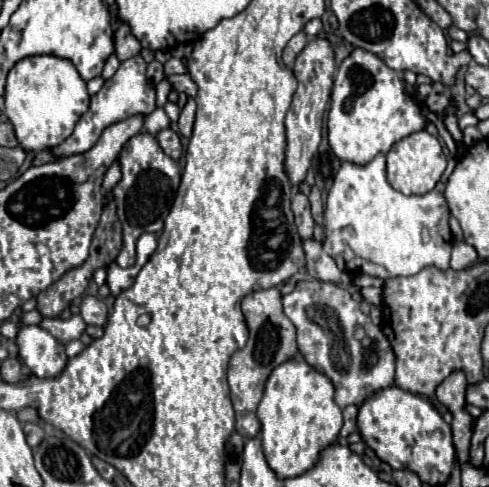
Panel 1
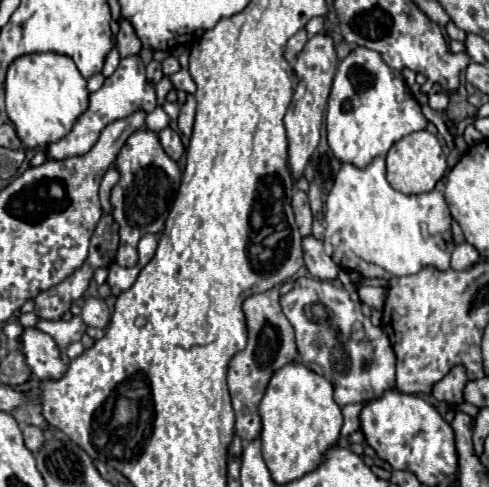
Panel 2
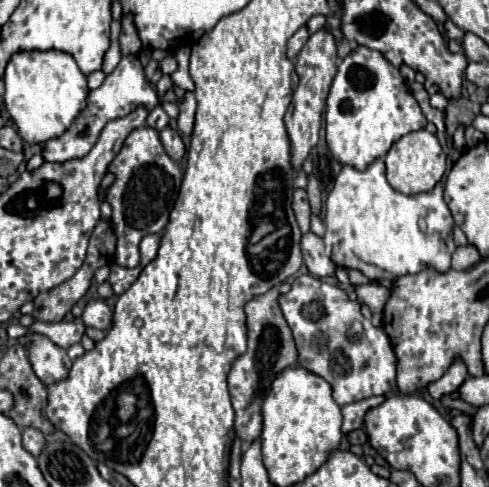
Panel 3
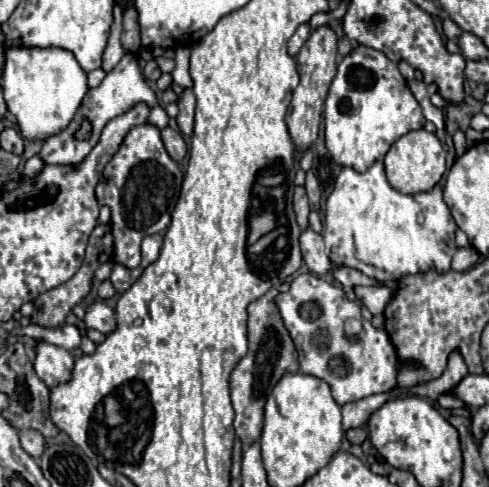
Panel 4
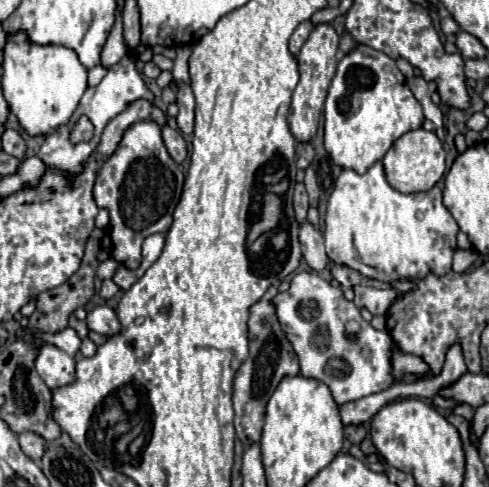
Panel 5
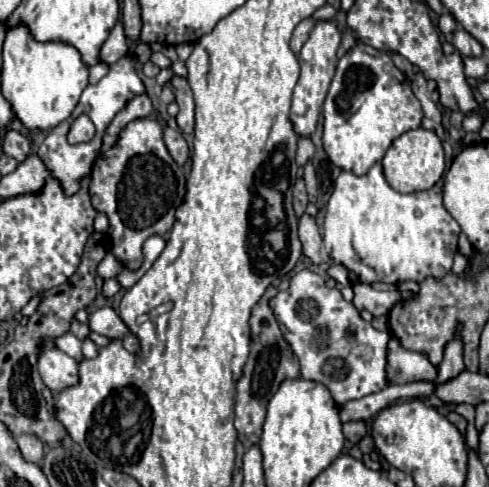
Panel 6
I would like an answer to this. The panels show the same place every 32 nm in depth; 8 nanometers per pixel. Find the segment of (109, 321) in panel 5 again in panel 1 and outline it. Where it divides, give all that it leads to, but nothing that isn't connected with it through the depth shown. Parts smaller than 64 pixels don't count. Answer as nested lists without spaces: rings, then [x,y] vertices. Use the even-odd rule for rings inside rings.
[[[84,296],[82,304],[80,304],[80,316],[84,318],[86,324],[104,326],[106,318],[108,318],[108,308],[106,308],[106,304],[100,298]]]

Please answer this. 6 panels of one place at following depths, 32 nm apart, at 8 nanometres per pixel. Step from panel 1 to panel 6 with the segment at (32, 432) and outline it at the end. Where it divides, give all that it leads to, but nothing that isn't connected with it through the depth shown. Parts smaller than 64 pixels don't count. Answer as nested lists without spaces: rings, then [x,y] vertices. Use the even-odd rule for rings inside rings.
[[[22,434],[18,440],[18,448],[22,452],[22,456],[32,462],[32,464],[40,464],[42,462],[42,456],[44,456],[44,444],[36,438],[36,436],[30,436],[30,434]]]

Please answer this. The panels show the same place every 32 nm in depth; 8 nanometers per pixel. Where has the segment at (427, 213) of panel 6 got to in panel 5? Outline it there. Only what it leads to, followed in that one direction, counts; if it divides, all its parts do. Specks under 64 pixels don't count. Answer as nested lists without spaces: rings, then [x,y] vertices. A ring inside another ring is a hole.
[[[376,162],[366,174],[356,174],[354,170],[342,170],[342,174],[334,180],[334,190],[328,198],[326,220],[324,220],[324,242],[326,242],[326,252],[358,252],[364,264],[382,270],[390,282],[408,280],[408,278],[420,280],[430,272],[434,272],[436,276],[444,276],[452,268],[458,230],[460,228],[456,220],[442,204],[440,184],[436,184],[432,190],[426,192],[402,194],[386,182],[384,166]]]

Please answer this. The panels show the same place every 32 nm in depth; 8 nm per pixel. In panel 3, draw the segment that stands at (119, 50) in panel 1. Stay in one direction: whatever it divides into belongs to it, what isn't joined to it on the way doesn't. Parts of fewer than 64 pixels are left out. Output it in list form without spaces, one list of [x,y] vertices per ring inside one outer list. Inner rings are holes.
[[[124,14],[124,18],[122,18],[120,46],[122,46],[122,54],[138,54],[140,52],[140,38],[138,38],[132,14]]]

